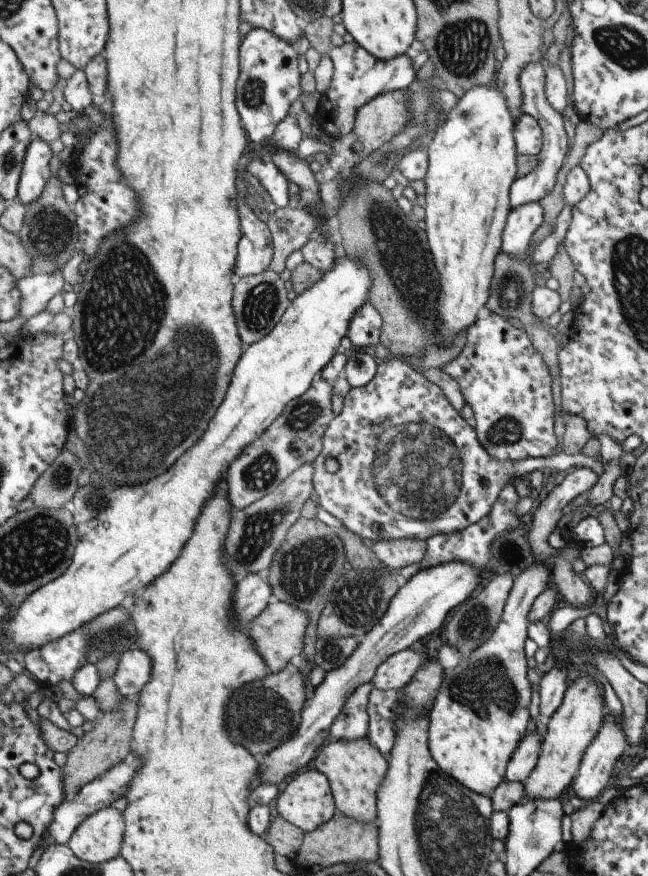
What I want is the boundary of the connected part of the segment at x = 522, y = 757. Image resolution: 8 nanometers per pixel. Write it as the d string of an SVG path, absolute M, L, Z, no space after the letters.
M536 729L526 733L510 760L506 778L510 781L525 782L539 762L543 743L544 737L541 738Z

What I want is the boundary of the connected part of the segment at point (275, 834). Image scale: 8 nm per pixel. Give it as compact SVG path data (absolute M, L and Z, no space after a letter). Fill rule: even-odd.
M278 814L269 827L267 842L275 846L277 854L294 859L302 849L305 837L306 832L302 828Z

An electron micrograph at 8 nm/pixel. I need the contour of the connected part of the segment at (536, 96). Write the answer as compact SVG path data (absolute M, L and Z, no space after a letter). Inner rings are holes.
M531 63L522 72L521 82L524 92L522 109L534 116L541 123L544 130L544 145L538 154L538 165L523 178L517 179L511 189L510 199L513 207L518 207L545 198L554 188L562 170L567 169L569 162L569 138L565 132L564 116L554 109L546 95L546 64Z

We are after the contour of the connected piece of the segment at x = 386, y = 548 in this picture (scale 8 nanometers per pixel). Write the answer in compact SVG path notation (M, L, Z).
M393 539L377 541L372 549L389 569L407 568L415 562L421 563L428 551L428 542L421 539Z

